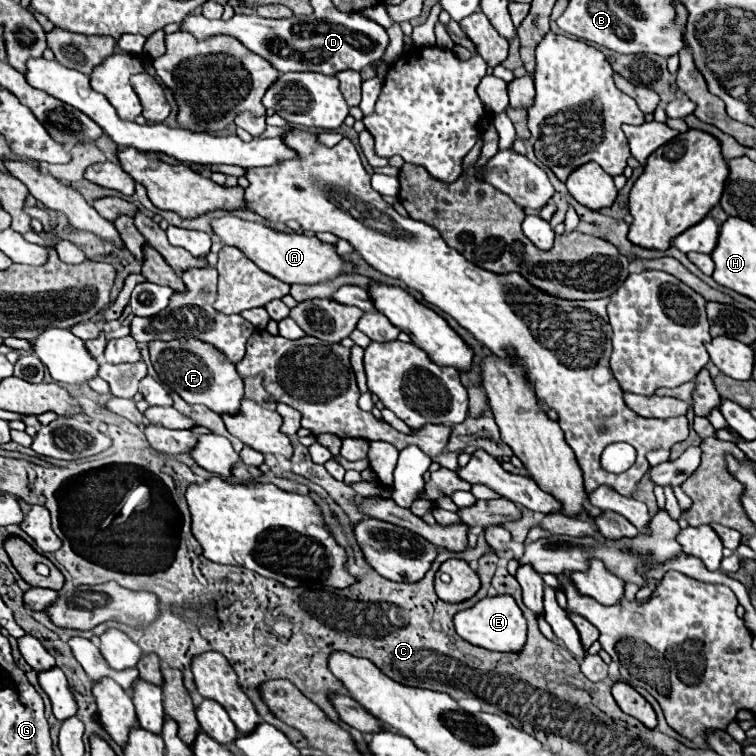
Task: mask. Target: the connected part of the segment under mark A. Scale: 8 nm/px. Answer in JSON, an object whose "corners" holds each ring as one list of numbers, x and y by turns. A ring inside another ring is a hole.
{"corners":[[227,214,213,224,213,232,229,246,237,246,245,252,249,260,253,260,263,272,287,282,287,284,319,284,319,282,331,282,341,274,353,274,355,264,345,260,337,254,335,244,321,242,319,238,309,238,305,234,283,234,277,230,271,230,265,224,257,222,245,222,233,214]]}

